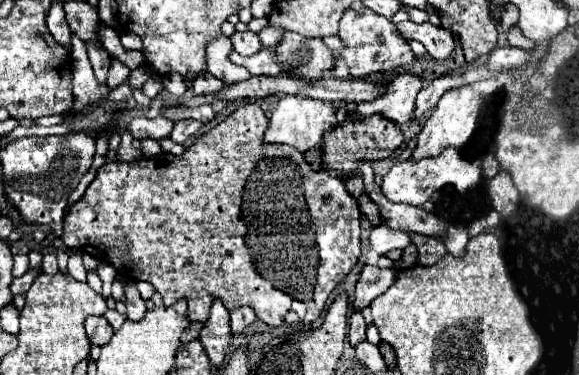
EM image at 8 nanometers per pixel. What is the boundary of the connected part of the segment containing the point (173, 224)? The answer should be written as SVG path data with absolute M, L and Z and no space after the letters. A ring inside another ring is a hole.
M242 104L236 112L232 112L226 120L216 124L206 134L200 134L190 148L186 148L180 156L174 154L160 154L160 162L108 162L98 172L92 184L88 186L82 200L78 200L70 212L64 216L64 230L62 242L68 248L78 248L100 262L106 262L118 270L126 280L146 280L150 282L160 294L164 304L172 304L178 298L188 300L188 318L190 322L206 322L208 310L214 298L220 298L228 310L238 306L254 308L256 316L266 322L268 326L298 326L298 324L312 324L314 318L324 310L330 294L342 282L342 278L350 272L360 256L360 206L354 196L348 194L342 180L328 172L314 172L310 164L304 160L302 152L292 150L286 144L280 144L280 156L288 158L288 162L272 162L272 158L264 158L264 154L272 154L272 144L264 142L266 130L266 116L258 104ZM164 158L184 158L184 162L164 162Z

